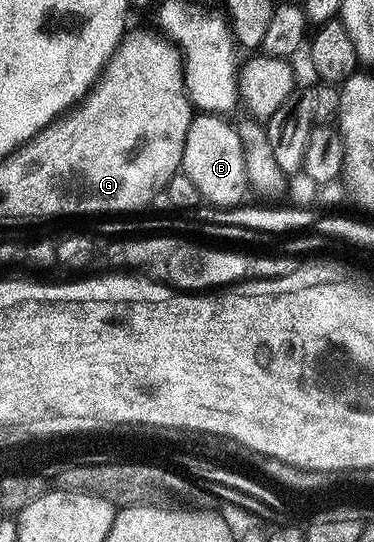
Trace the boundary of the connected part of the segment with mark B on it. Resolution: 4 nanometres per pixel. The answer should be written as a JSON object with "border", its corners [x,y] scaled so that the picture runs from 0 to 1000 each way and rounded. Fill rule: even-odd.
{"border":[[[532,210],[495,247],[487,315],[527,341],[535,363],[580,384],[626,384],[652,375],[650,360],[666,349],[660,301],[639,238],[626,227],[604,229],[586,210]]]}

